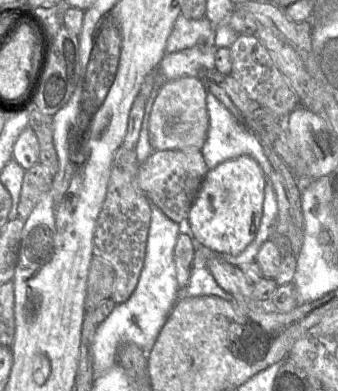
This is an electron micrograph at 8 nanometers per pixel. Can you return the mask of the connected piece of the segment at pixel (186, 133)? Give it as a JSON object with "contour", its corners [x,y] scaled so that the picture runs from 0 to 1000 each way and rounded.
{"contour":[[[583,197],[491,205],[462,248],[441,297],[441,358],[459,386],[595,384],[615,340],[618,294],[609,223]]]}

